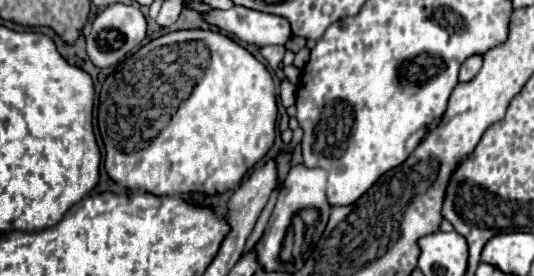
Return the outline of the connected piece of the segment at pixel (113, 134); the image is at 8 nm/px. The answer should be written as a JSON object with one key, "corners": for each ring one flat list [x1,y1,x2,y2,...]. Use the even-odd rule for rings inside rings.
{"corners":[[177,30,139,48,103,82,97,112,97,124,105,144,107,174,125,188,141,188,157,196,181,196,185,192,215,194,237,186,271,148,275,120,277,98,267,68,249,50,213,30],[163,112,169,112,169,126,153,130,153,122,157,122]]}

